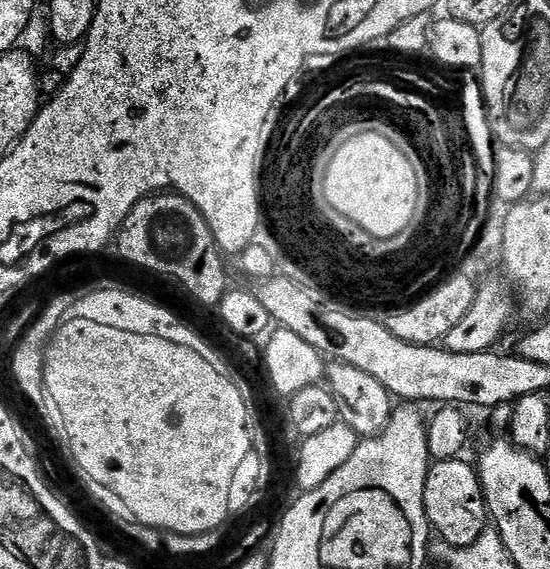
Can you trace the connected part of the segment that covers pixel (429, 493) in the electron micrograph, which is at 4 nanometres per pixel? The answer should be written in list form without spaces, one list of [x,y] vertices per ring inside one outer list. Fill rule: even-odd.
[[[465,458],[456,460],[435,460],[429,465],[427,482],[423,490],[423,506],[429,519],[430,529],[434,533],[441,535],[441,540],[445,544],[450,544],[450,549],[466,548],[471,546],[487,531],[487,525],[491,517],[488,508],[485,507],[485,492],[481,489],[480,475],[472,463],[468,464]]]

